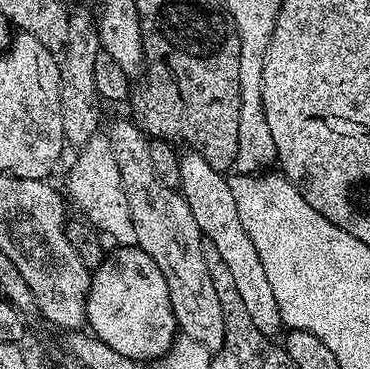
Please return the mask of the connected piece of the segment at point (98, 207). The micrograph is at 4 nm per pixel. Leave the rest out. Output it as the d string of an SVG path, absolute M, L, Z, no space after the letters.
M102 132L95 134L77 154L78 159L71 164L70 175L66 178L66 190L64 186L69 205L73 209L75 206L82 213L79 215L107 239L115 238L113 241L120 246L137 246L136 228L132 228L124 184L120 184L120 168L116 165L116 156L112 153L109 137Z

